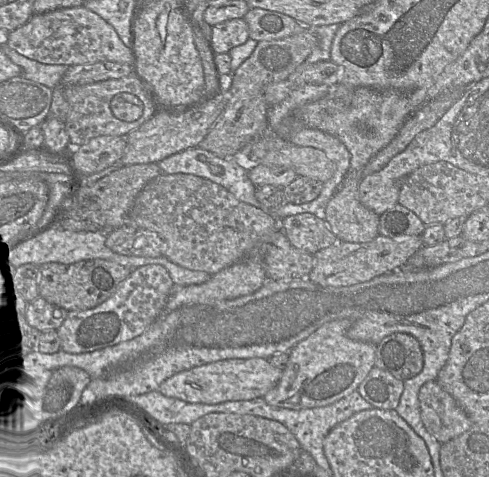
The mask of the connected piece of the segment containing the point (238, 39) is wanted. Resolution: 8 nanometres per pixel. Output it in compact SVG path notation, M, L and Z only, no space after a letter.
M243 18L224 21L212 27L210 47L212 53L228 53L249 39L248 25Z

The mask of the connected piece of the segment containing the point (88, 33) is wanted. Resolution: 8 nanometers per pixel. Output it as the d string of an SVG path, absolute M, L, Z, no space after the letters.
M85 7L61 8L33 14L27 23L10 31L7 47L20 55L47 65L84 65L97 62L129 64L131 51L114 28Z

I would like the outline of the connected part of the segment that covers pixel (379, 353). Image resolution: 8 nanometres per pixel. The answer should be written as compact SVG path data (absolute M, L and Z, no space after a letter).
M407 333L385 337L376 347L375 366L398 379L407 380L423 368L423 351L419 341Z

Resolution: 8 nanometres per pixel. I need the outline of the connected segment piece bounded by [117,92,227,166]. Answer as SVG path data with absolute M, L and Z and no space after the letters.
M218 92L213 98L205 99L195 106L183 110L172 113L156 111L149 120L128 135L117 136L126 139L124 154L118 161L117 166L157 164L171 155L197 147L219 119L225 107L226 99L226 93Z

